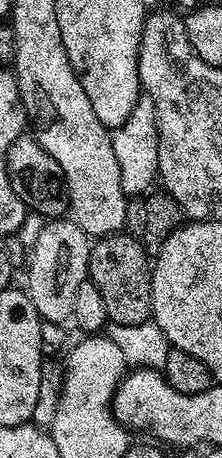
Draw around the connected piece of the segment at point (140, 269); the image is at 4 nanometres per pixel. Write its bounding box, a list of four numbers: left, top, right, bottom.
[88,231,152,325]

